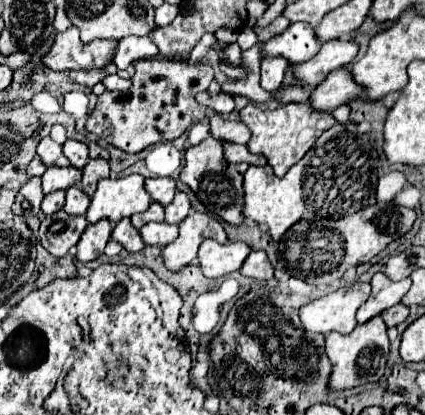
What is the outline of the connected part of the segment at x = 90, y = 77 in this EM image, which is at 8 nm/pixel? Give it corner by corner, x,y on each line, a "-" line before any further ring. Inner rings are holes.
72,70
72,72
70,72
70,78
72,78
72,80
80,82
80,84
84,84
84,86
90,86
90,88
92,88
96,82
100,82
104,76
106,76
104,70
86,70
86,72
76,72
76,70

